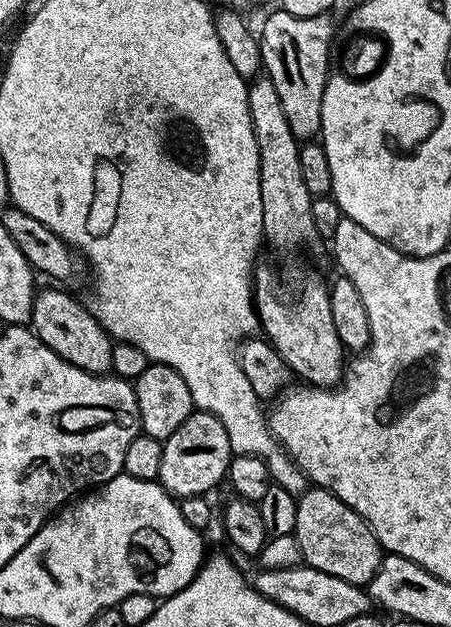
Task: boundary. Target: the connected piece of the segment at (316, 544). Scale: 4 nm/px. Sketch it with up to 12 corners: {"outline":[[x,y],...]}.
{"outline":[[329,489],[297,498],[292,536],[307,566],[369,586],[384,550]]}

